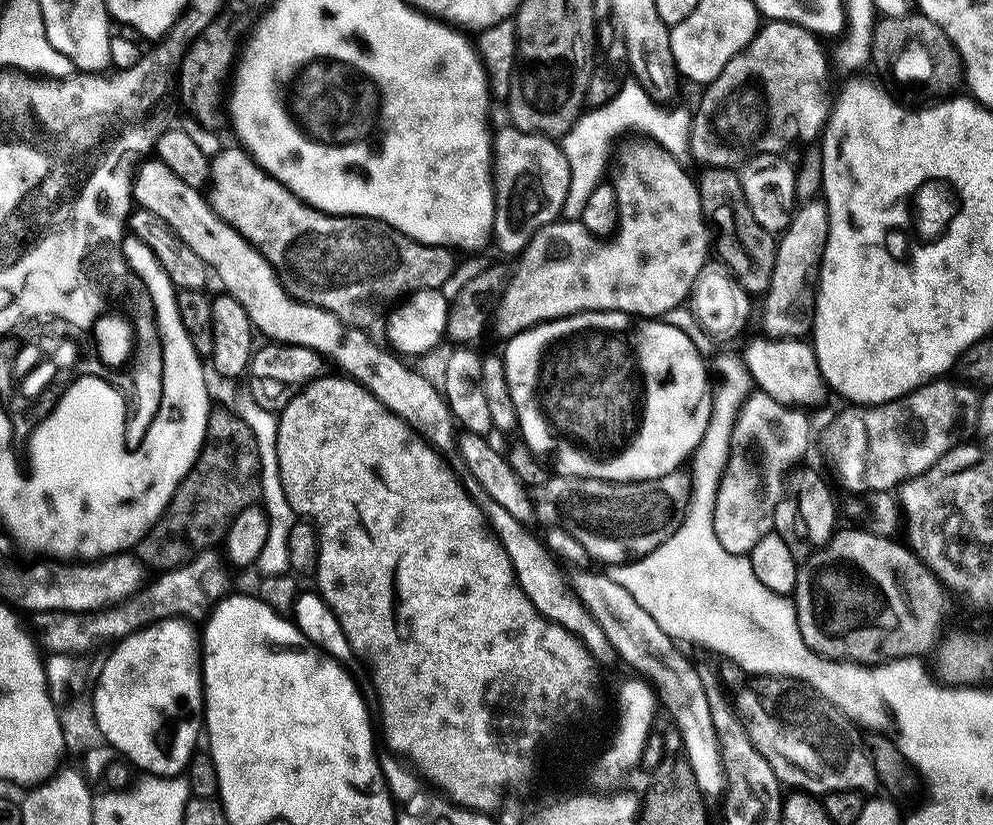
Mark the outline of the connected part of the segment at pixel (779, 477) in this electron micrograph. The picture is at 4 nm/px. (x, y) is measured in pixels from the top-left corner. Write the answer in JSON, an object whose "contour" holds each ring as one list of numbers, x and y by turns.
{"contour":[[776,422,772,428,740,428,736,434,736,444,730,442,729,461,720,473,720,485,716,491,714,502,714,534,718,534,718,542,730,554,748,556,767,532,773,531,777,523,776,510,786,491,784,471,800,456,800,428,796,424]]}

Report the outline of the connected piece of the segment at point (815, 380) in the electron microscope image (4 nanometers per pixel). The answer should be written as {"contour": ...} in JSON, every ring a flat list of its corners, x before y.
{"contour":[[759,338,748,344,742,363,748,367,752,383,780,404,793,404,796,408,808,408,824,400,826,385,816,361,816,352,807,339,774,340]]}

